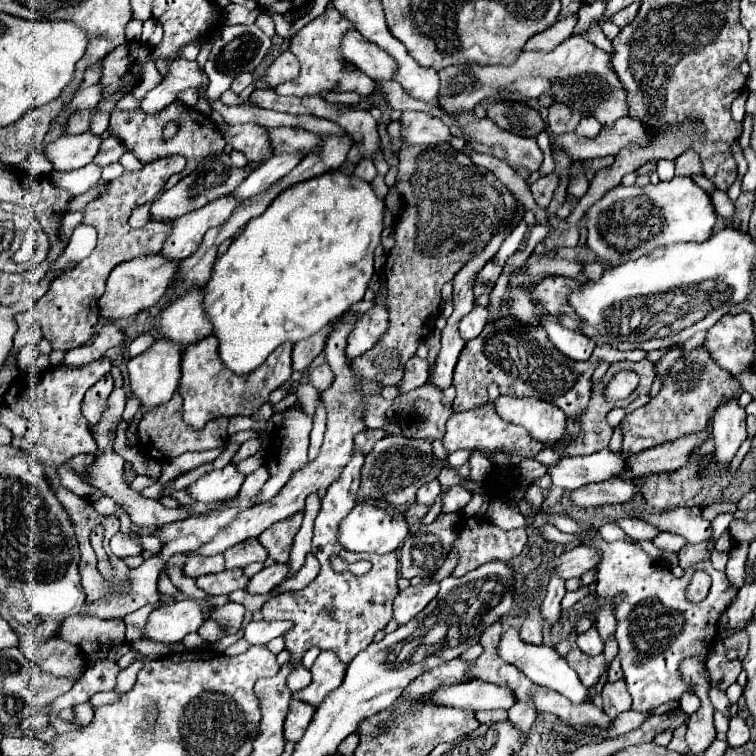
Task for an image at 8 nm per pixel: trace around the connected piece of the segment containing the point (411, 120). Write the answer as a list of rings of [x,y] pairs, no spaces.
[[[404,111],[400,117],[400,139],[406,145],[436,145],[450,141],[448,127],[424,111]]]

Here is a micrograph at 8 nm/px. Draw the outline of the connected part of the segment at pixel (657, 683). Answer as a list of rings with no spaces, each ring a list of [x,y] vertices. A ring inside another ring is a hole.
[[[598,533],[594,535],[594,547],[602,553],[602,563],[596,575],[598,597],[614,597],[624,593],[624,601],[616,605],[616,641],[622,657],[624,681],[632,695],[634,711],[652,711],[662,703],[680,699],[684,691],[692,687],[678,677],[678,663],[684,657],[708,655],[708,649],[718,633],[720,613],[736,597],[736,591],[728,585],[726,573],[716,571],[710,561],[696,563],[684,571],[684,577],[676,579],[670,569],[654,565],[656,561],[642,551],[638,543],[606,543]],[[696,571],[706,571],[712,579],[710,593],[700,603],[686,599],[686,587]]]

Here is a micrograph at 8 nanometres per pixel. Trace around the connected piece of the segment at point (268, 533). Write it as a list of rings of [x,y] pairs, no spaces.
[[[298,511],[298,515],[292,515],[290,519],[278,521],[274,525],[270,525],[266,531],[262,531],[262,535],[258,535],[258,541],[268,549],[270,557],[276,563],[286,563],[292,543],[294,543],[294,535],[298,533],[302,523],[302,511]]]

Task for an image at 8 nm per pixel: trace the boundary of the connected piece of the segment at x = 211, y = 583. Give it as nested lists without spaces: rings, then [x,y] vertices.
[[[232,569],[232,571],[200,575],[196,579],[196,585],[204,589],[208,595],[228,595],[236,589],[246,589],[248,581],[250,579],[242,573],[242,569]]]

